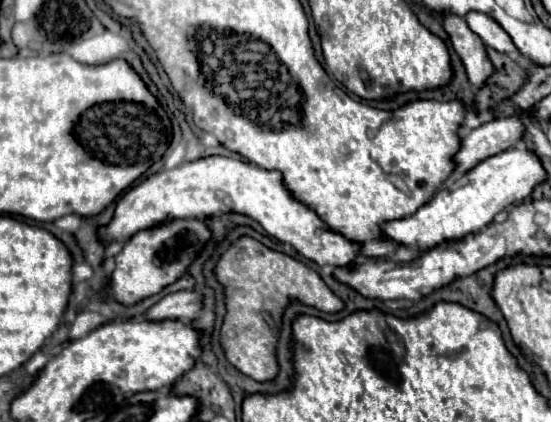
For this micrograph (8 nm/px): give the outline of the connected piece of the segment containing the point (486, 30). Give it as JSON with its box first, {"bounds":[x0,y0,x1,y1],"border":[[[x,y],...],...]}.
{"bounds":[465,16,515,52],"border":[[[465,16],[467,26],[485,42],[485,46],[495,48],[497,52],[513,52],[515,44],[507,36],[507,32],[489,16]]]}

